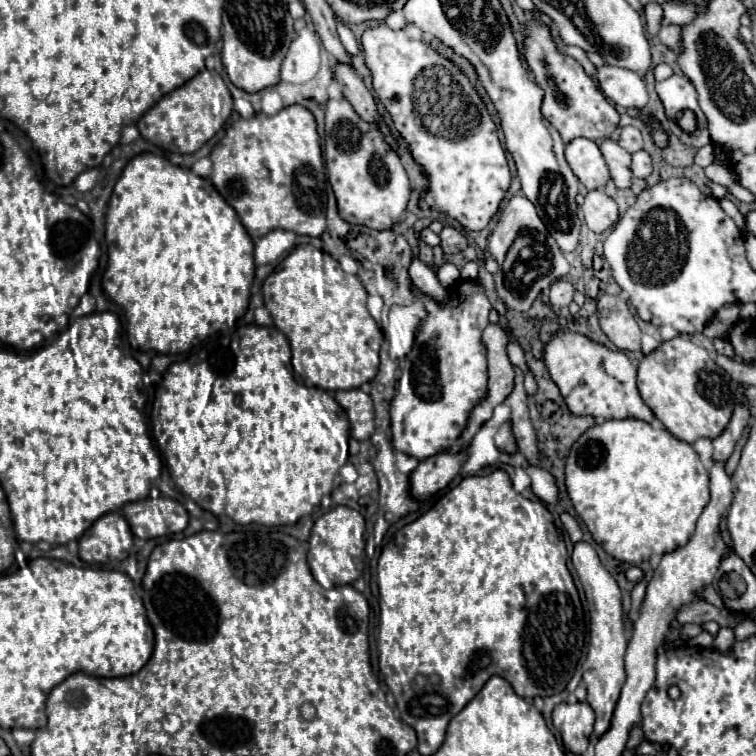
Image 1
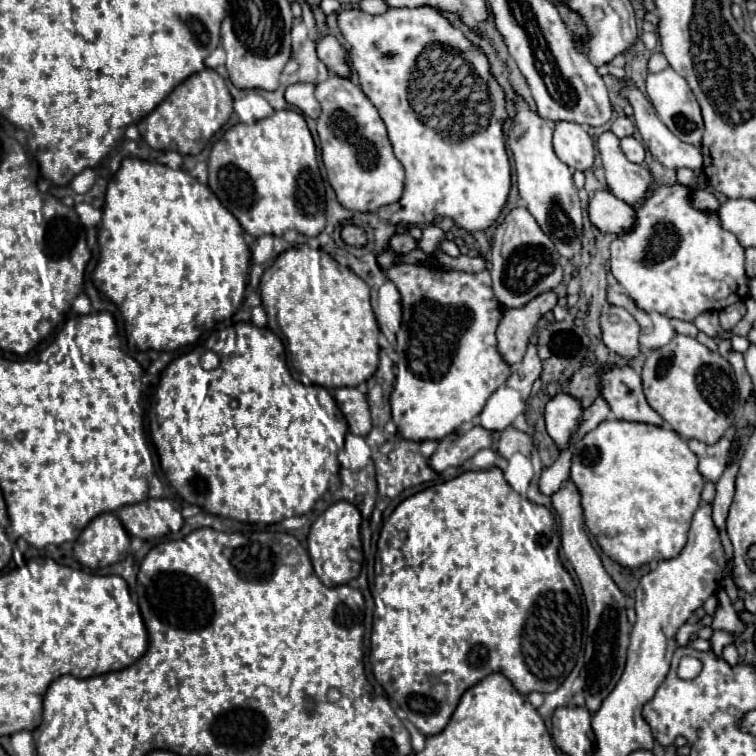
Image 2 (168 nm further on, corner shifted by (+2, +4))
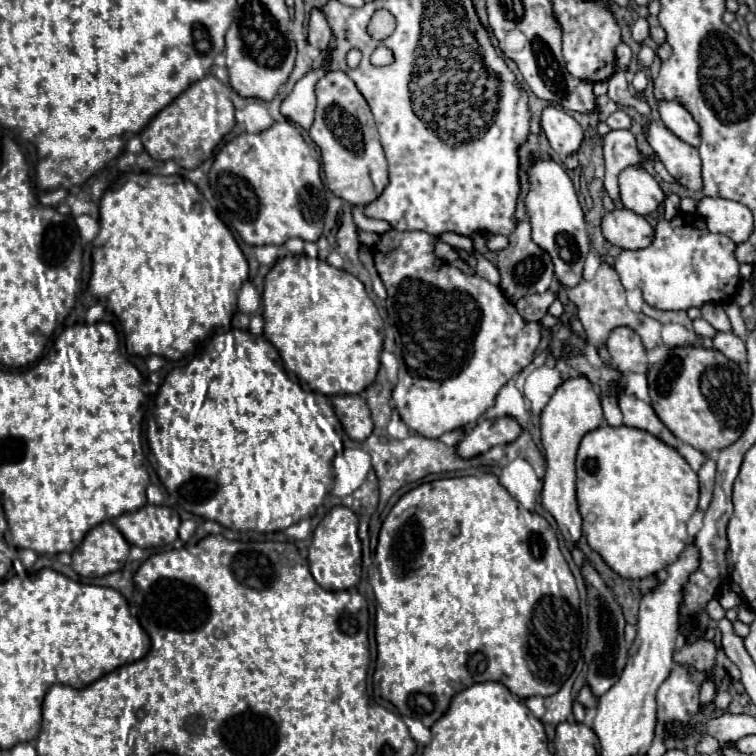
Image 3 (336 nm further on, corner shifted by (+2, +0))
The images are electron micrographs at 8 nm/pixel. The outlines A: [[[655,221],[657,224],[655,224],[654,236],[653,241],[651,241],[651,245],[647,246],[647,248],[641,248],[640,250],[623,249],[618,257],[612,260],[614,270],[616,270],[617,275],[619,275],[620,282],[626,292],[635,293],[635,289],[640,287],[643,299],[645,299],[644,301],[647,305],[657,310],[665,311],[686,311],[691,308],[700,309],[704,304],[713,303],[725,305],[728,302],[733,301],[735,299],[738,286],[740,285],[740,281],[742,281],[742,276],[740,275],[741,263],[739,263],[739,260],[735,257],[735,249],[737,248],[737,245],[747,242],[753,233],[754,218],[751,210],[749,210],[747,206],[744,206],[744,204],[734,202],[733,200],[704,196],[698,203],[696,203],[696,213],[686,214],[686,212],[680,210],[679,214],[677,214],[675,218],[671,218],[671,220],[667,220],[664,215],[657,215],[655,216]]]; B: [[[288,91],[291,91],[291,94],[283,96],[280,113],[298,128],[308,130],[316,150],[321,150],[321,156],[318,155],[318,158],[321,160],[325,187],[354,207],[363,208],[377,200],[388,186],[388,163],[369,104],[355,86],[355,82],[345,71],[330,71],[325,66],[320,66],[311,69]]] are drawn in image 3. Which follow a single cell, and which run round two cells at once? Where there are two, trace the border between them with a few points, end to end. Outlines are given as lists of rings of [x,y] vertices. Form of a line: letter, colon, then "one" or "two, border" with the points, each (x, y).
A: two, border (696, 213), (703, 219), (703, 222), (711, 231), (723, 233), (737, 244)
B: two, border (327, 69), (314, 85), (314, 117), (308, 131)

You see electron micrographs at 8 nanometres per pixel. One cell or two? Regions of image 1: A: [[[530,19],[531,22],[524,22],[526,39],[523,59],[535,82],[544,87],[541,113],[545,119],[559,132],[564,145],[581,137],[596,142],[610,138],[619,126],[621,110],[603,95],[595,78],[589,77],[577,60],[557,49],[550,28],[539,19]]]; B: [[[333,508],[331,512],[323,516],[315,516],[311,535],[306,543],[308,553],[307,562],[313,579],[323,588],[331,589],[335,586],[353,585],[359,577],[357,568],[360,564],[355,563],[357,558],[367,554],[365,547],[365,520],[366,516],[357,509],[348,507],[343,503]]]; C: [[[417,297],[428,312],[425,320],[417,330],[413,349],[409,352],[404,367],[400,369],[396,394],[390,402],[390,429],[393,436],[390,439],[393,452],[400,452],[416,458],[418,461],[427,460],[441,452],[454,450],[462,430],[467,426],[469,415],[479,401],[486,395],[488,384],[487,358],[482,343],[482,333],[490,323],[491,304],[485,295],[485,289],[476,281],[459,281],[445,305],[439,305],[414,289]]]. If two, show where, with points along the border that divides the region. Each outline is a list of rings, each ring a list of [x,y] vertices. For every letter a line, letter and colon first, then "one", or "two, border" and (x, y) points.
A: one
B: one
C: one

